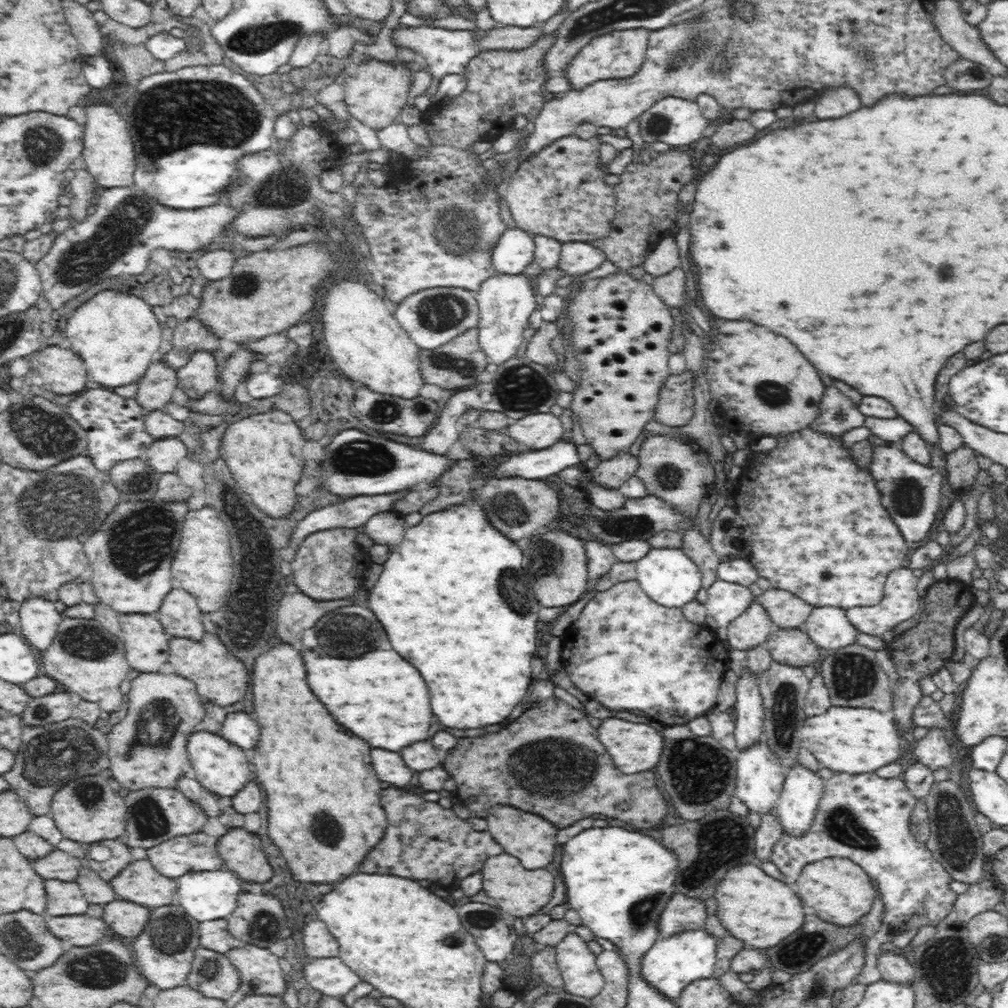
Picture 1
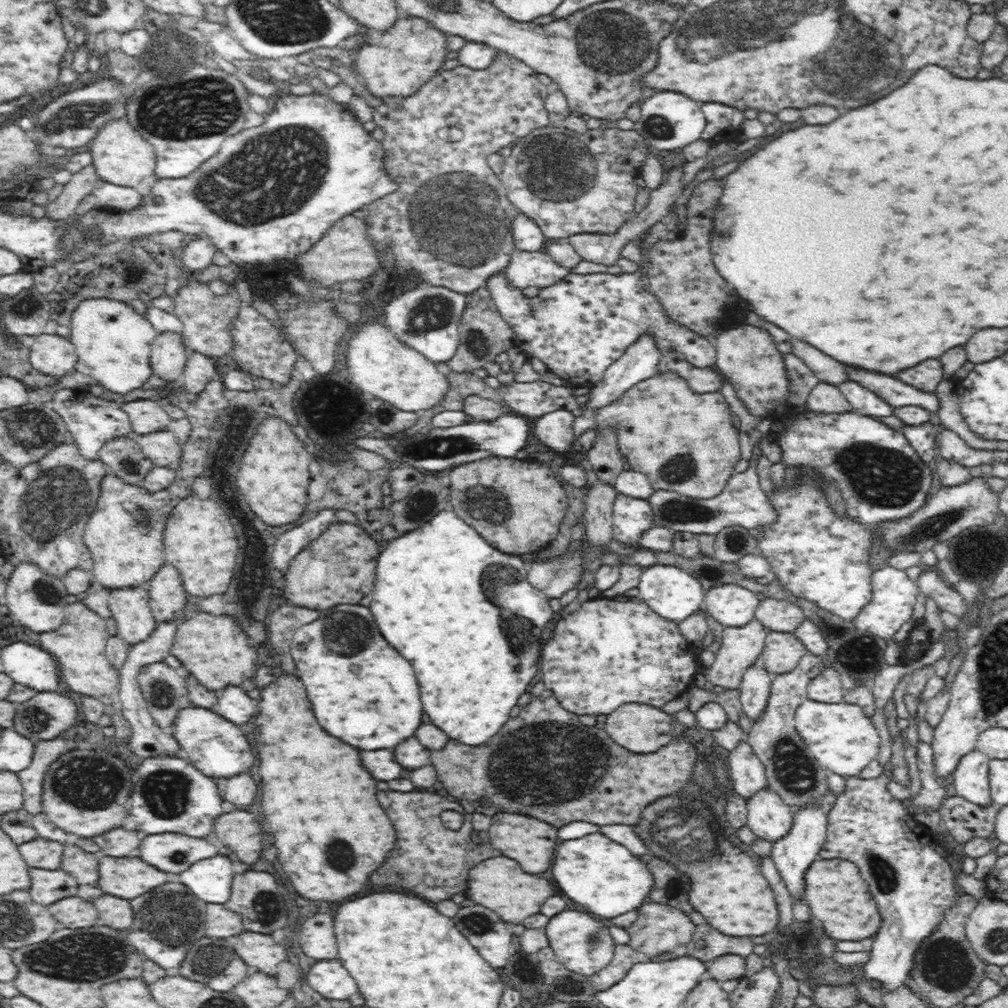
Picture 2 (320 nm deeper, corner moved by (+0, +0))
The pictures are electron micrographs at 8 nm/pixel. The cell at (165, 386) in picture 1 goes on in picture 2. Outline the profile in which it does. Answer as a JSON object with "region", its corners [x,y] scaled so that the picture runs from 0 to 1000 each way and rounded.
{"region":[[[156,329],[150,340],[149,359],[152,371],[163,377],[176,377],[182,373],[188,348],[179,329]]]}

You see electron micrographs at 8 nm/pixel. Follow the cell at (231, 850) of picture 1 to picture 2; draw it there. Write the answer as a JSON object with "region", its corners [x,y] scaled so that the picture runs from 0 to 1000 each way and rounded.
{"region":[[[242,803],[220,806],[211,816],[212,827],[244,857],[252,857],[260,845],[260,821],[254,809]]]}

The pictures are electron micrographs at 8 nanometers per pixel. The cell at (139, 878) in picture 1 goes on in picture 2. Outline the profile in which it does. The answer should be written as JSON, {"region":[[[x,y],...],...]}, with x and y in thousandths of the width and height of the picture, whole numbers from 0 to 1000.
{"region":[[[99,847],[98,869],[93,877],[103,887],[125,893],[144,888],[152,881],[167,875],[167,867],[143,855],[139,850],[113,851]]]}

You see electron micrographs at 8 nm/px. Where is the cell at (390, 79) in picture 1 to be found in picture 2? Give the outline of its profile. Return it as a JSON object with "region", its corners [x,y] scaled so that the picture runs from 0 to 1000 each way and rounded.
{"region":[[[398,14],[394,22],[377,36],[375,44],[351,50],[353,69],[363,77],[364,90],[377,98],[381,95],[407,95],[415,92],[421,83],[433,75],[446,53],[443,37],[424,20],[406,18]]]}

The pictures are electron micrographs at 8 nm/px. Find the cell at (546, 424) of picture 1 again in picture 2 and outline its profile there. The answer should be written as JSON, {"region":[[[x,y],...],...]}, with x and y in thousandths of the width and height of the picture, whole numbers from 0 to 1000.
{"region":[[[560,406],[545,409],[530,419],[530,429],[538,440],[556,448],[563,447],[571,439],[568,424],[570,415]]]}

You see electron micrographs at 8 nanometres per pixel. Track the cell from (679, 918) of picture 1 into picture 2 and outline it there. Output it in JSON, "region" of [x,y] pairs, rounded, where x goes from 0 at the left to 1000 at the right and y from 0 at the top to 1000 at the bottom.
{"region":[[[655,896],[637,897],[633,902],[632,911],[620,923],[625,928],[623,937],[633,944],[651,951],[660,944],[668,944],[679,939],[690,923],[690,918],[685,914],[683,908],[675,902]]]}

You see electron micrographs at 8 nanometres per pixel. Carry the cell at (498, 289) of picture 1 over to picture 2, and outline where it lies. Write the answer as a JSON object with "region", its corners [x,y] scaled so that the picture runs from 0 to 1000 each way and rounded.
{"region":[[[540,247],[514,248],[507,251],[501,266],[500,276],[507,284],[521,287],[522,284],[535,284],[542,287],[565,272],[566,267],[556,264]]]}

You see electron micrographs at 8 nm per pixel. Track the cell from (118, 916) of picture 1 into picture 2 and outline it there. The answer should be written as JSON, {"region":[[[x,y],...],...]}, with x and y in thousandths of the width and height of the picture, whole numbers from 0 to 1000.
{"region":[[[102,887],[92,893],[96,906],[106,920],[123,923],[132,919],[133,904],[128,893]]]}

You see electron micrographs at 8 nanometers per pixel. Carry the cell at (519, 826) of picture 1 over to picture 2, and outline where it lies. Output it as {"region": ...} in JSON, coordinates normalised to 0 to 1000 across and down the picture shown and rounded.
{"region":[[[496,806],[487,811],[486,821],[486,835],[490,837],[490,841],[498,843],[500,849],[514,853],[520,861],[520,865],[526,867],[536,867],[540,863],[546,861],[548,851],[550,851],[550,841],[552,841],[552,821],[536,815],[532,812],[524,812],[524,810],[514,810],[514,808],[506,808],[506,806]]]}

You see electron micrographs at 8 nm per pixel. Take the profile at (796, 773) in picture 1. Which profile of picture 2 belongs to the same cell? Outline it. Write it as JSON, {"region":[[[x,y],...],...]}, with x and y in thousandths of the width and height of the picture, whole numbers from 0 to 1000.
{"region":[[[800,799],[789,805],[785,822],[780,826],[780,829],[766,837],[765,850],[768,860],[774,866],[774,872],[778,873],[786,891],[798,894],[799,867],[804,858],[813,851],[813,845],[820,830],[821,813],[812,800]]]}

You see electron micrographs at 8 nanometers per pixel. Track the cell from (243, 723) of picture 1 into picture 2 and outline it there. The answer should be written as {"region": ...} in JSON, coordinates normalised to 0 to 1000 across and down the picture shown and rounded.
{"region":[[[228,679],[214,688],[214,698],[209,702],[212,706],[232,718],[244,718],[246,714],[250,718],[252,711],[257,706],[256,696],[246,690],[240,681]]]}

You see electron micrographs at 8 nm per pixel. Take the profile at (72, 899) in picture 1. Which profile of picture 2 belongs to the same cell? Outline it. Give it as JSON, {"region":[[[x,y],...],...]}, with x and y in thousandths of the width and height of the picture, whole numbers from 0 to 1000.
{"region":[[[29,860],[31,892],[40,899],[48,900],[57,893],[77,887],[77,875],[64,863],[44,863]]]}

